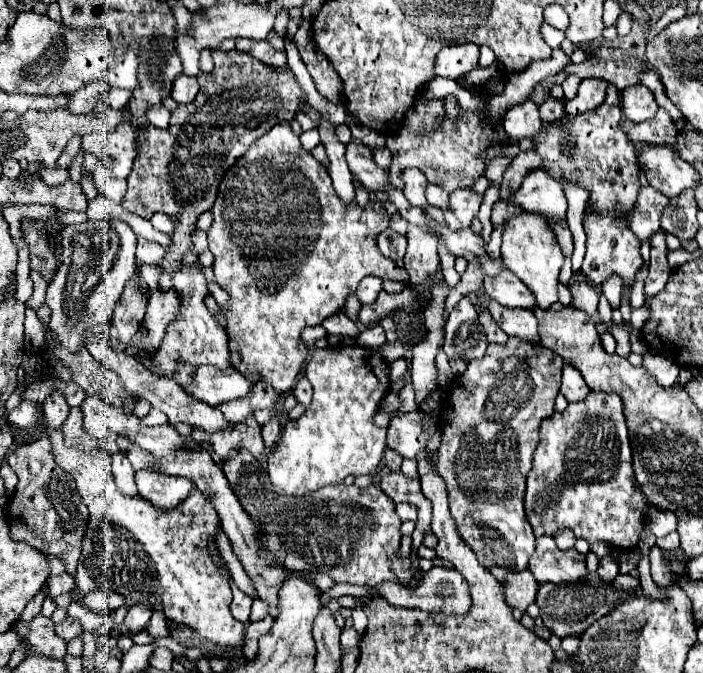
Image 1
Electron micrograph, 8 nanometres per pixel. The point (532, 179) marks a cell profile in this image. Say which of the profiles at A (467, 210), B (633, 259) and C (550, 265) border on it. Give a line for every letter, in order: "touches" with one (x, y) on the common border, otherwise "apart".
A: apart
B: touches (552, 176)
C: touches (537, 213)

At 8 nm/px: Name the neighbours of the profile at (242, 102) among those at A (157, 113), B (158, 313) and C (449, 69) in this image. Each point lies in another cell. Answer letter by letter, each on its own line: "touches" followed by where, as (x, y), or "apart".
A: touches (159, 128)
B: touches (165, 290)
C: apart

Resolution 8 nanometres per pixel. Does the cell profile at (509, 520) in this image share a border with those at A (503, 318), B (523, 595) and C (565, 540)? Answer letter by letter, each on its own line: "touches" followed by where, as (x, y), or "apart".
A: touches (525, 341)
B: touches (512, 573)
C: apart

